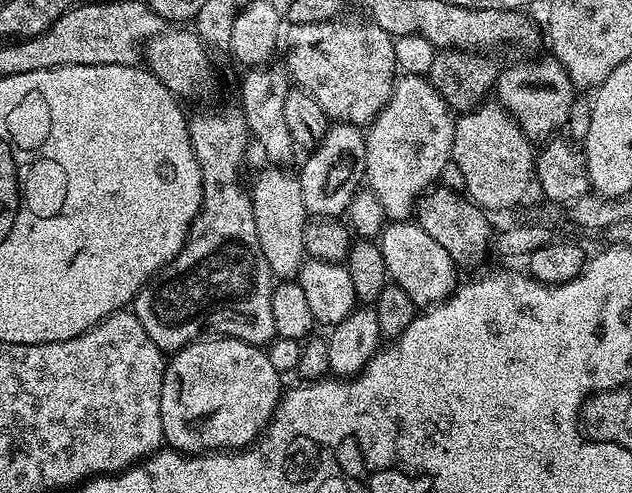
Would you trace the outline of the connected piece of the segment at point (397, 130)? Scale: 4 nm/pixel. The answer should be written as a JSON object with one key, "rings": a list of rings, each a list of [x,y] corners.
{"rings":[[[409,73],[397,77],[390,100],[376,113],[364,136],[366,186],[382,204],[385,219],[413,217],[416,199],[437,185],[442,168],[452,161],[455,127],[453,111],[436,94],[427,77]]]}

